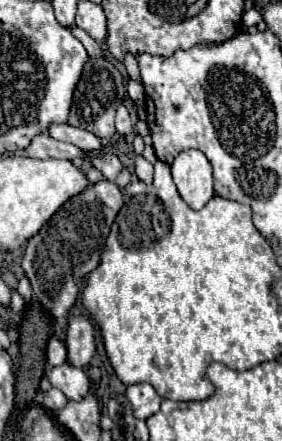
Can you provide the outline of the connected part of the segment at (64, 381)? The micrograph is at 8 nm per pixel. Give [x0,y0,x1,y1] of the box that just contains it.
[46,363,90,401]

